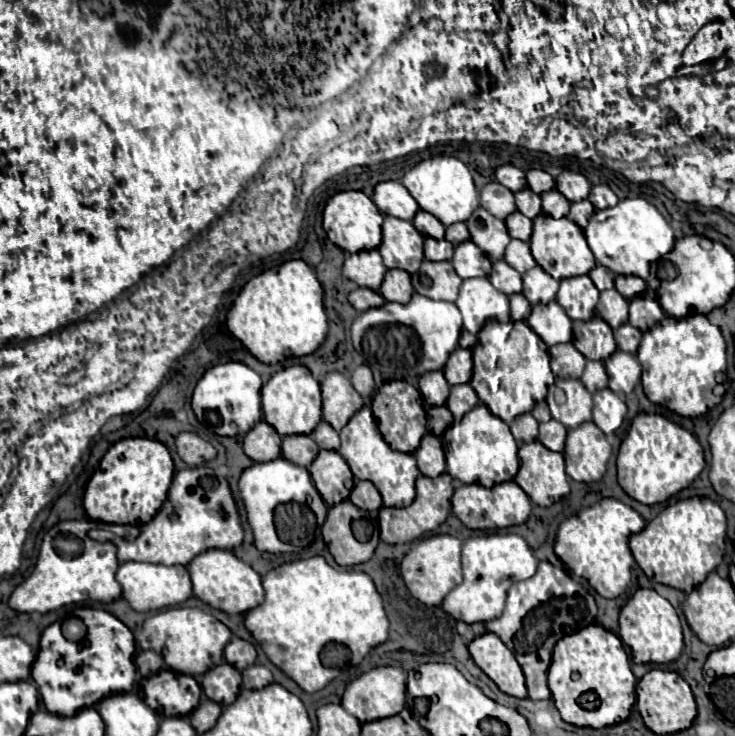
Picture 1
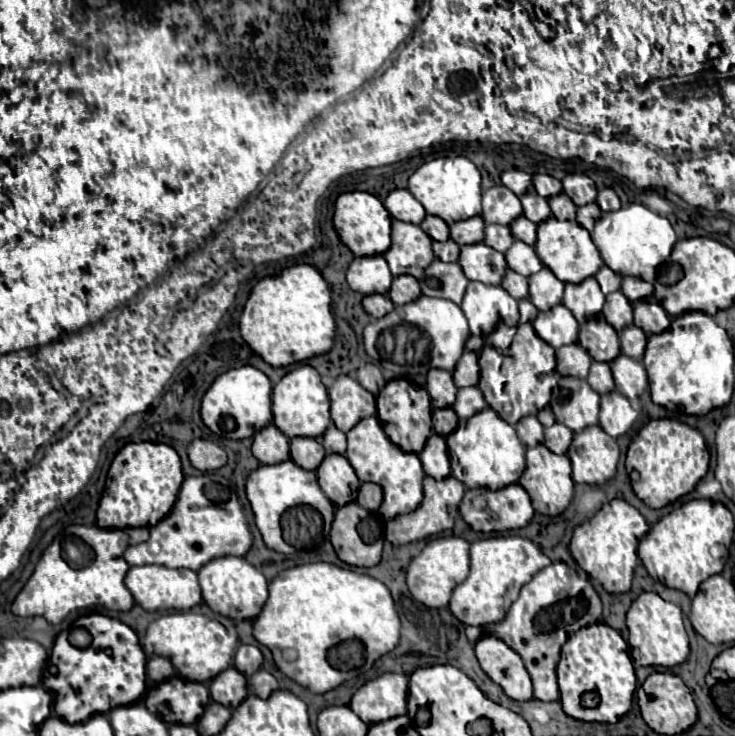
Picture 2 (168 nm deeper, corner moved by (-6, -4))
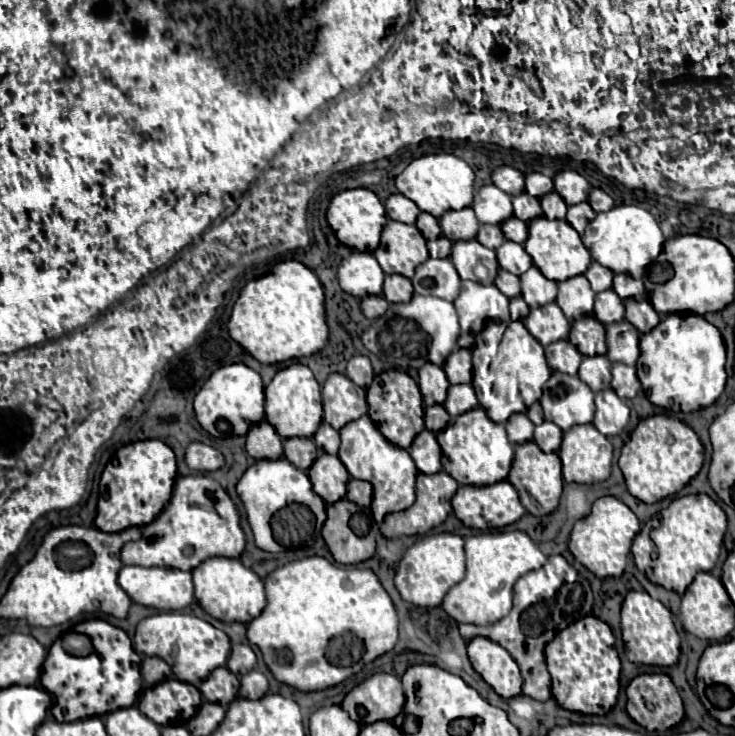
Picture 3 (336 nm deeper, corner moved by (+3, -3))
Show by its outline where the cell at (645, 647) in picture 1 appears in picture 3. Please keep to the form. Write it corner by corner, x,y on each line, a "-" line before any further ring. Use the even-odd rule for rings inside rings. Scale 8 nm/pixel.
629,592
621,608
621,630
625,654
635,664
673,666
679,658
679,634
673,624
673,614
647,592

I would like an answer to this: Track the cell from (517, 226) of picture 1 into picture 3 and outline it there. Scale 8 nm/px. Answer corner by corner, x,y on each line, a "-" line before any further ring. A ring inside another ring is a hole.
515,216
505,220
501,224
501,230
503,230
507,240
513,240
513,242
525,242
527,240
527,224
523,220
517,220

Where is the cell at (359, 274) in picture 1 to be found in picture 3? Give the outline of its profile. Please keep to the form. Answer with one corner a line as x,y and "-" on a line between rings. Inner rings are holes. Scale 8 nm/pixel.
353,252
349,258
341,260
337,270
339,286
351,296
371,296
381,294
383,272
371,252

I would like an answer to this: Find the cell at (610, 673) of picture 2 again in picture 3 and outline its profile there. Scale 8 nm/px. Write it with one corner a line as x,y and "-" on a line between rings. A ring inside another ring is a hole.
585,616
561,630
547,646
545,658
551,672
551,694
561,708
581,714
599,714
615,706
619,694
621,660
611,628
595,616

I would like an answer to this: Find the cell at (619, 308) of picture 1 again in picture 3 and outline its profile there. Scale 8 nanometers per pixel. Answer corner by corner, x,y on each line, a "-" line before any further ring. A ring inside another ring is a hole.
605,290
595,296
595,316
597,320
601,320
601,324
607,326
613,322
621,322
623,314
625,314
623,300
613,290

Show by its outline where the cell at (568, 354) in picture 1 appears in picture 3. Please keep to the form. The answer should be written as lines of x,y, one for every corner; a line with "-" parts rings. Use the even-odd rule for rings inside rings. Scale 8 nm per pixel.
559,340
559,342
549,344
545,348
545,358
551,370
565,372
569,376
577,376
579,364
583,360
581,352
573,344
569,344
569,340

